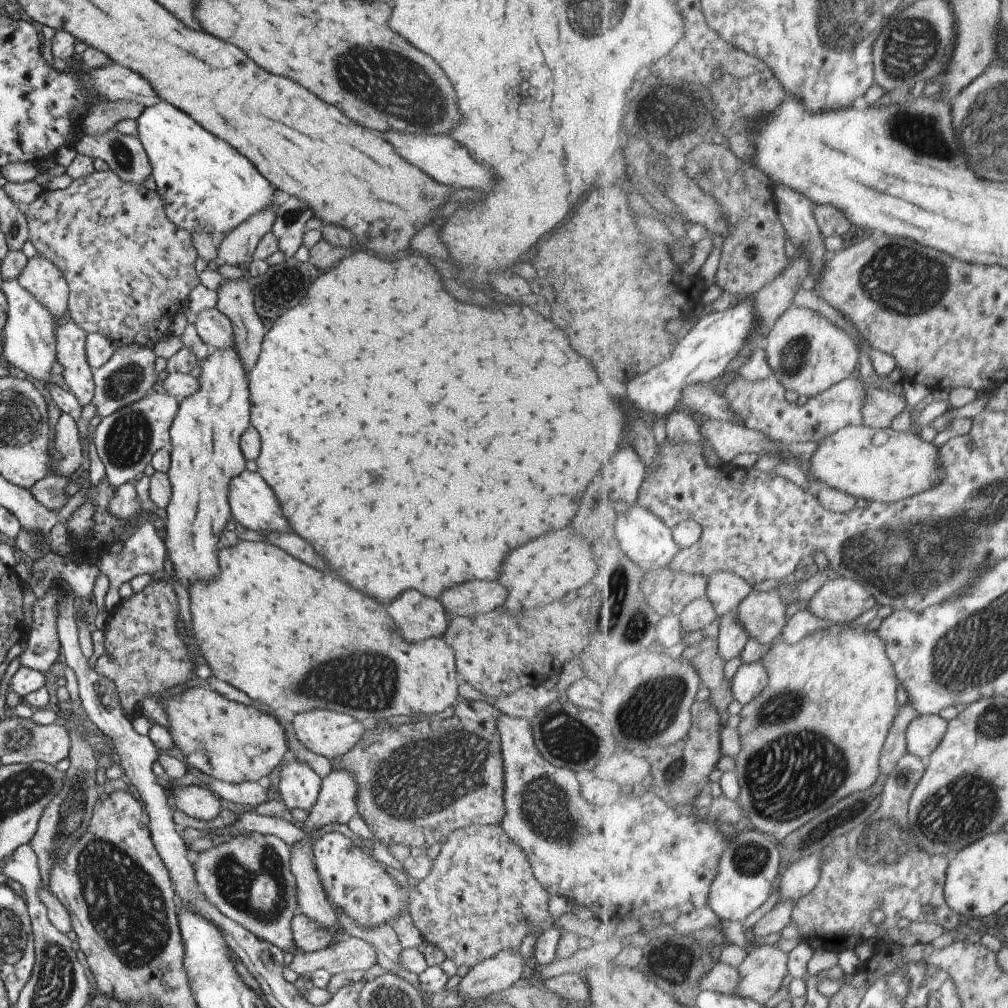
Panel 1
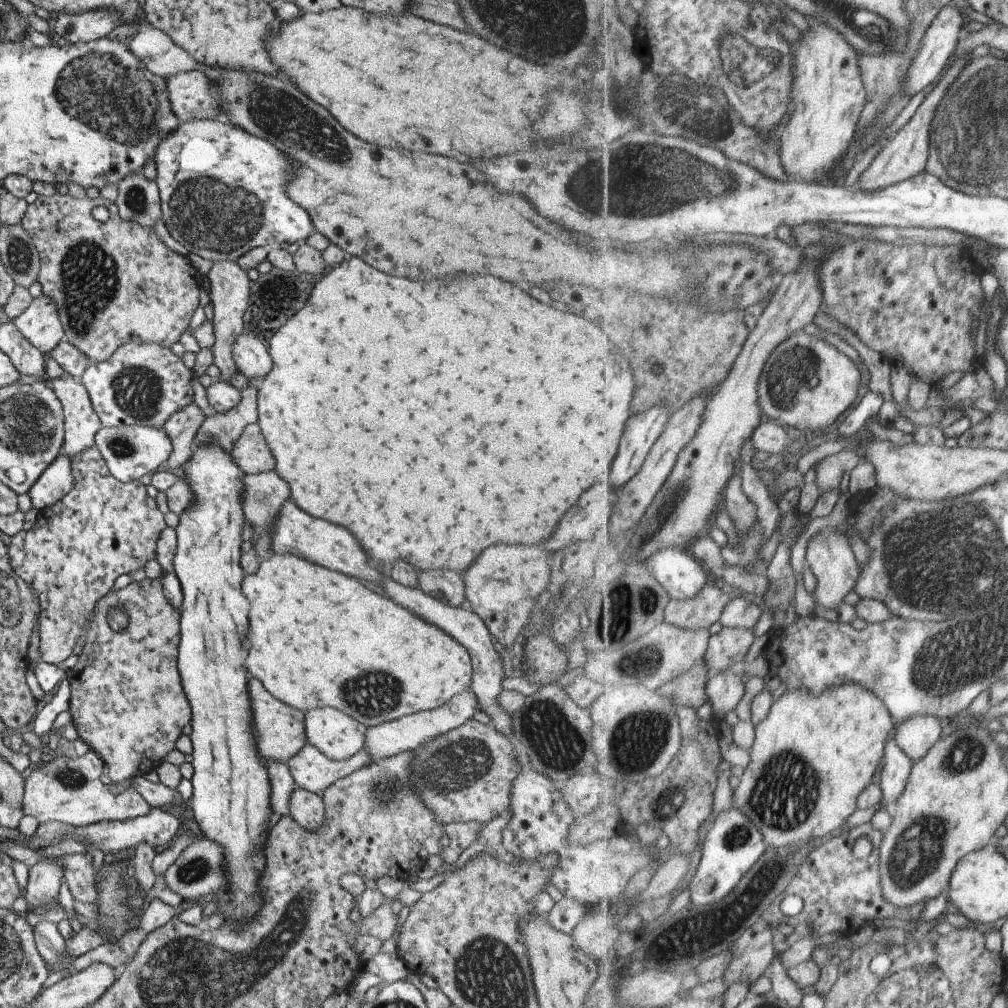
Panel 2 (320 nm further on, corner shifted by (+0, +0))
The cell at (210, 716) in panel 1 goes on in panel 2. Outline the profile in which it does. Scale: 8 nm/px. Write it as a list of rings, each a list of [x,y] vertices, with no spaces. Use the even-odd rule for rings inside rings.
[[[249,678],[249,708],[251,708],[251,736],[255,740],[255,750],[261,762],[275,760],[275,762],[286,762],[295,756],[297,752],[306,744],[305,732],[303,728],[303,713],[291,706],[275,700],[269,696],[269,692],[263,690],[263,686]]]

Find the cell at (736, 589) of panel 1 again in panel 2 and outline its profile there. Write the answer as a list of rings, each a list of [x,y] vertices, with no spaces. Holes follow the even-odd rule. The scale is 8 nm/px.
[[[742,595],[725,606],[719,622],[723,627],[749,629],[759,624],[762,615],[763,610],[759,608],[758,601]]]

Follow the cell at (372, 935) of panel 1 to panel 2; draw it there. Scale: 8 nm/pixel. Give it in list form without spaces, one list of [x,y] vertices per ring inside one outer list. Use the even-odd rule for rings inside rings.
[[[267,760],[265,764],[267,780],[269,780],[269,810],[279,817],[290,816],[289,796],[294,788],[291,774],[284,762]]]

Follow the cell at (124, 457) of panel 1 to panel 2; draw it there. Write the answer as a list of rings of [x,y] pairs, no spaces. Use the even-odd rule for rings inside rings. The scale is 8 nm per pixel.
[[[143,424],[102,427],[97,430],[93,440],[94,448],[101,454],[109,474],[121,483],[139,481],[143,475],[162,468],[172,450],[171,442],[162,428]]]

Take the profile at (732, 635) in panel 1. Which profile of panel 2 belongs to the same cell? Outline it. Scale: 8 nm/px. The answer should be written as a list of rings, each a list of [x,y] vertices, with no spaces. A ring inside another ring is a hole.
[[[729,670],[719,671],[709,676],[706,685],[708,701],[712,706],[712,713],[719,719],[725,719],[725,714],[735,711],[743,700],[746,683],[740,674],[733,674]]]

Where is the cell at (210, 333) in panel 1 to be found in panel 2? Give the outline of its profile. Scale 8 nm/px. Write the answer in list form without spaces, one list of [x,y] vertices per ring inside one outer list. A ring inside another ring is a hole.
[[[242,331],[231,344],[231,360],[248,380],[261,380],[271,370],[265,343],[253,333]]]

